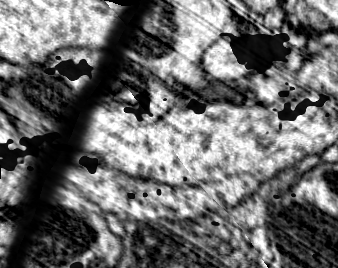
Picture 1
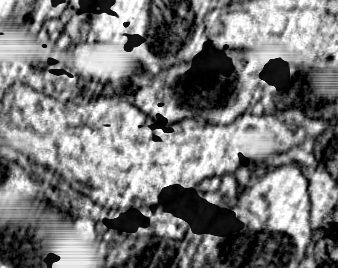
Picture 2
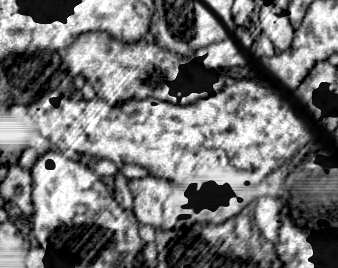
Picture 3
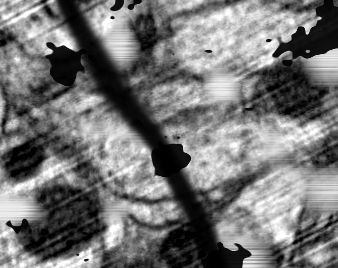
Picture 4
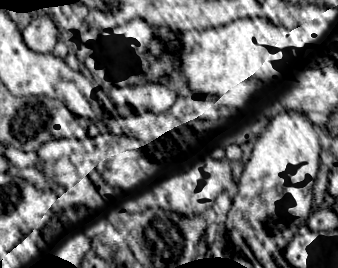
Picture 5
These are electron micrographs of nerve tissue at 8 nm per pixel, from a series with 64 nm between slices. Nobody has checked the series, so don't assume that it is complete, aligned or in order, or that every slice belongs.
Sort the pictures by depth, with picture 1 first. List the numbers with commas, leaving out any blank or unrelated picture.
1, 2, 3, 4, 5

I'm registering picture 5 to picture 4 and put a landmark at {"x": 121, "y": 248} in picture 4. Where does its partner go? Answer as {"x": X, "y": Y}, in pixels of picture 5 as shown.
{"x": 100, "y": 232}

